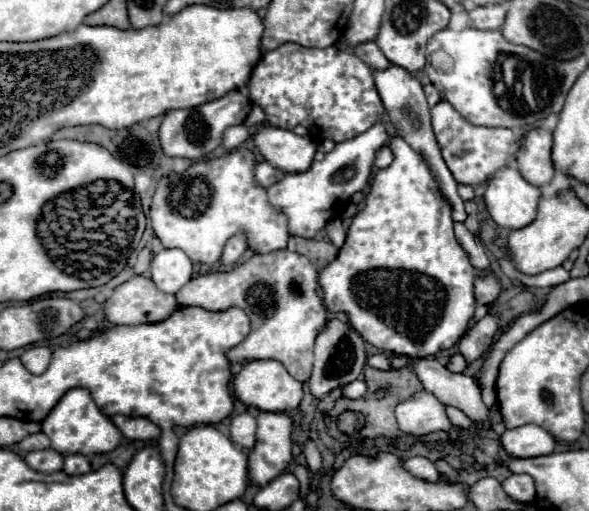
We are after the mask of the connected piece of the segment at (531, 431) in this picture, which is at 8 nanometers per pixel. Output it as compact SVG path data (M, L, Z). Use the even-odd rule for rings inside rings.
M525 424L513 430L505 430L501 436L505 452L513 458L533 458L553 454L555 438L537 424Z

